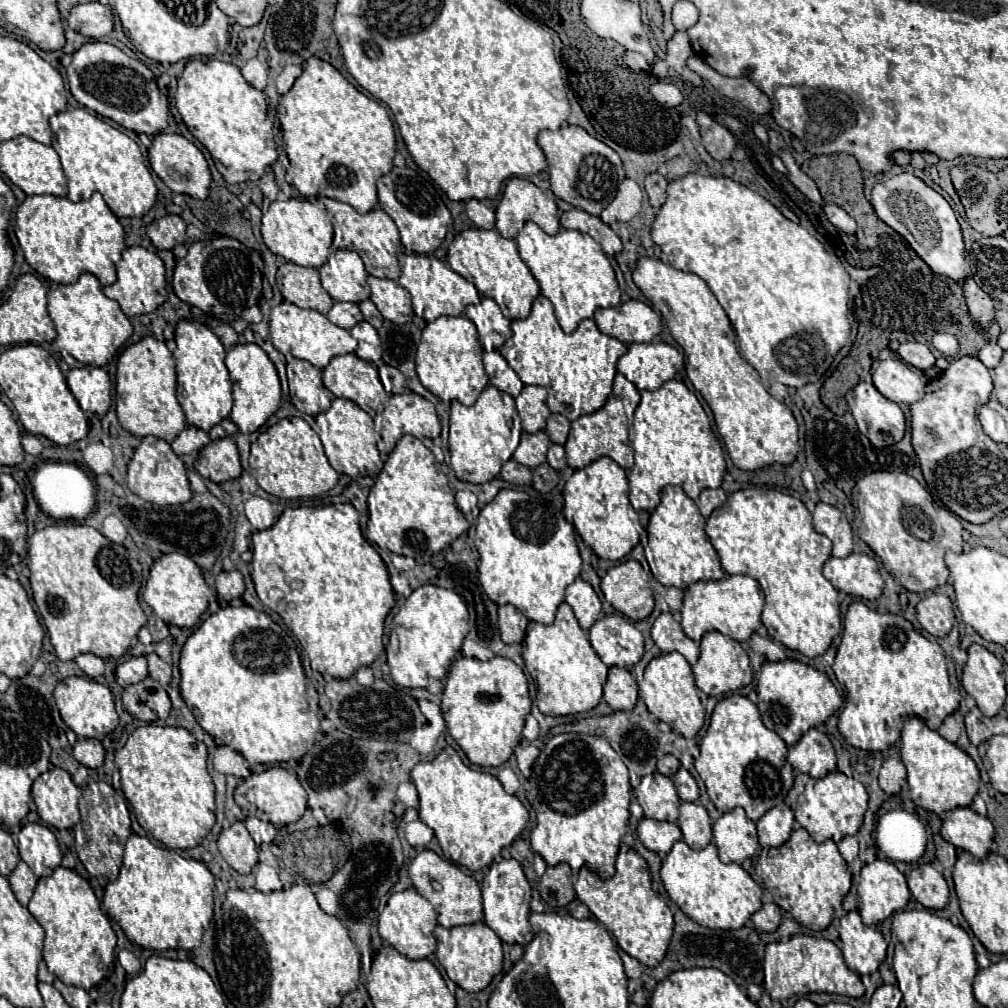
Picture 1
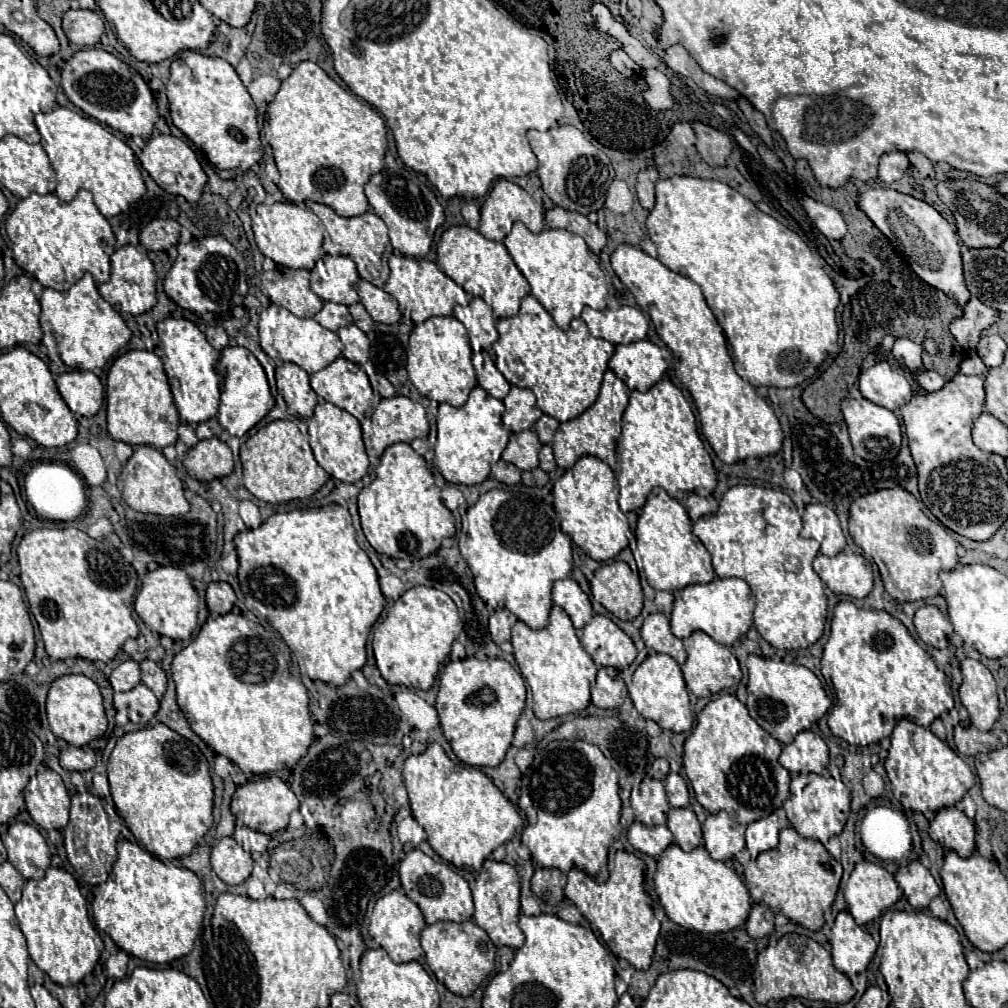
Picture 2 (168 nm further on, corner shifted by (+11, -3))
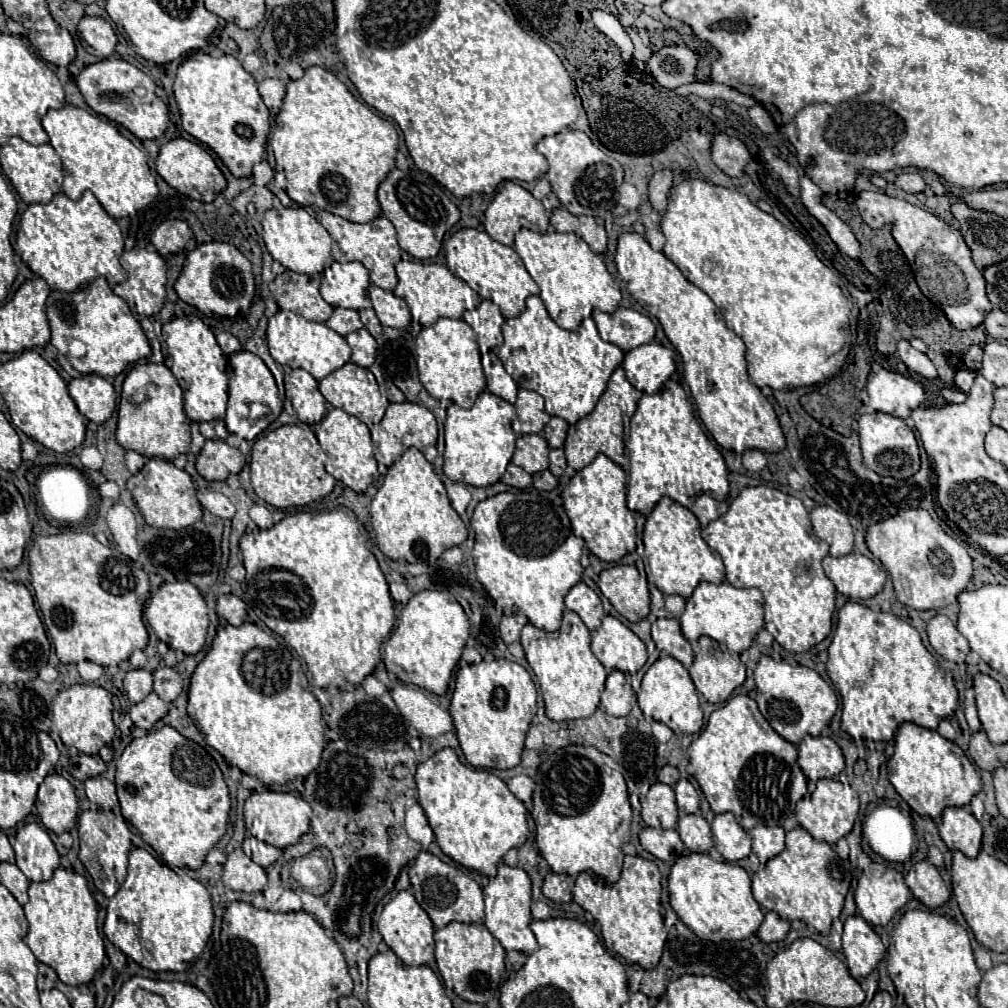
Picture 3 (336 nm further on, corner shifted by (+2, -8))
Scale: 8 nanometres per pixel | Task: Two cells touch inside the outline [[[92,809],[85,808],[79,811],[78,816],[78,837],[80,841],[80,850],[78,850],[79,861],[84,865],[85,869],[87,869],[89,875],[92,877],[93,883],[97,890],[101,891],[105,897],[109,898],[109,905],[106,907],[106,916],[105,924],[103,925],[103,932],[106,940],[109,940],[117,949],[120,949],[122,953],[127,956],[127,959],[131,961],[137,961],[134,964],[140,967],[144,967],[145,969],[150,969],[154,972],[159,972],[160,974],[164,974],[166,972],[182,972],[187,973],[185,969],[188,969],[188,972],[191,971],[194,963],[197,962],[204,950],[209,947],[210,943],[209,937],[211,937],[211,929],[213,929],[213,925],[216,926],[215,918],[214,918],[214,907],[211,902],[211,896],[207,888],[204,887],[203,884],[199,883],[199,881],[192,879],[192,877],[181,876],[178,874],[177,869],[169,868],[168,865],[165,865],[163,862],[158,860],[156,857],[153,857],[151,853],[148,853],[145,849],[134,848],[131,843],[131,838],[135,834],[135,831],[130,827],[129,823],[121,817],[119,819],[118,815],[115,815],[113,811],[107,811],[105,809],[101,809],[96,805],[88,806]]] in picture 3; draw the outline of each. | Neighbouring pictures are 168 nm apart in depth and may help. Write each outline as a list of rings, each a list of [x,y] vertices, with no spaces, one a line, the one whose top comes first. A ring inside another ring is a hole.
[[[96,805],[88,807],[92,809],[84,811],[85,808],[83,808],[79,811],[78,816],[79,861],[92,877],[97,890],[101,891],[105,897],[111,898],[127,878],[128,856],[133,848],[131,838],[135,831],[124,817],[119,819],[119,816],[115,815],[113,811],[101,809]]]
[[[132,848],[128,874],[117,893],[109,898],[103,932],[134,964],[154,972],[191,971],[209,947],[211,929],[216,926],[214,907],[207,888],[192,877],[181,876],[145,849]]]

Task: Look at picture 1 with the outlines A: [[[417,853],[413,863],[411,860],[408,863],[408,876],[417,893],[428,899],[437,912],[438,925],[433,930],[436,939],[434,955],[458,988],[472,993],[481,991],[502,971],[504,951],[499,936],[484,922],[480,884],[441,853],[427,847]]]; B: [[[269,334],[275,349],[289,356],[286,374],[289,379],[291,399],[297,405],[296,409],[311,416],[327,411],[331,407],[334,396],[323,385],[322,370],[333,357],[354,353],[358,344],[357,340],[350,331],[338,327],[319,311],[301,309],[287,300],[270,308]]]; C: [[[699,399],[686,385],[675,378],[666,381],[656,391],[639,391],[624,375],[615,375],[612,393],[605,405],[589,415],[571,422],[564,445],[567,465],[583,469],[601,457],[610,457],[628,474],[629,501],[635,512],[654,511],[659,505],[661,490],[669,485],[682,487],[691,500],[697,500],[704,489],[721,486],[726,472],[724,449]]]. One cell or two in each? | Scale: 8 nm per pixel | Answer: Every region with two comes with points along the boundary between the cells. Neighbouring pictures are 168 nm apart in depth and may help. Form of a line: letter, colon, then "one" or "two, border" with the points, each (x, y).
A: two, border (483, 920), (449, 928), (438, 924)
B: two, border (289, 357), (308, 360), (321, 370)
C: two, border (640, 391), (630, 426), (629, 441), (633, 452), (633, 464), (628, 472)

